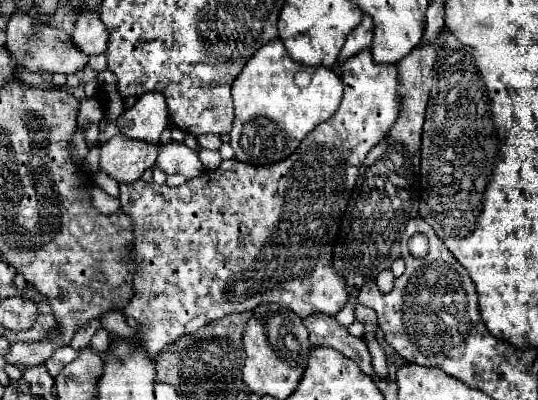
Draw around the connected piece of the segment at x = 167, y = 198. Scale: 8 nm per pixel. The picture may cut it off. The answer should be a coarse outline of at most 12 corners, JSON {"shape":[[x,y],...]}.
{"shape":[[397,65],[273,165],[121,185],[149,355],[227,313],[337,315],[335,237]]}

